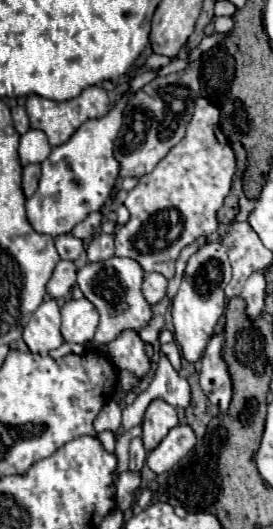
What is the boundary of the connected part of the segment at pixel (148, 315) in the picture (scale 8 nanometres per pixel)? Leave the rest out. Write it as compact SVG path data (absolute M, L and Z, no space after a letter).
M112 256L110 260L104 260L98 264L86 264L78 272L78 286L84 294L84 298L88 298L96 306L100 320L102 320L102 324L98 324L96 336L90 342L88 350L100 352L100 350L104 350L102 346L108 346L124 330L142 332L150 324L154 314L152 314L150 304L142 296L142 282L144 282L144 270L140 268L140 264L134 260L118 258L118 256Z

